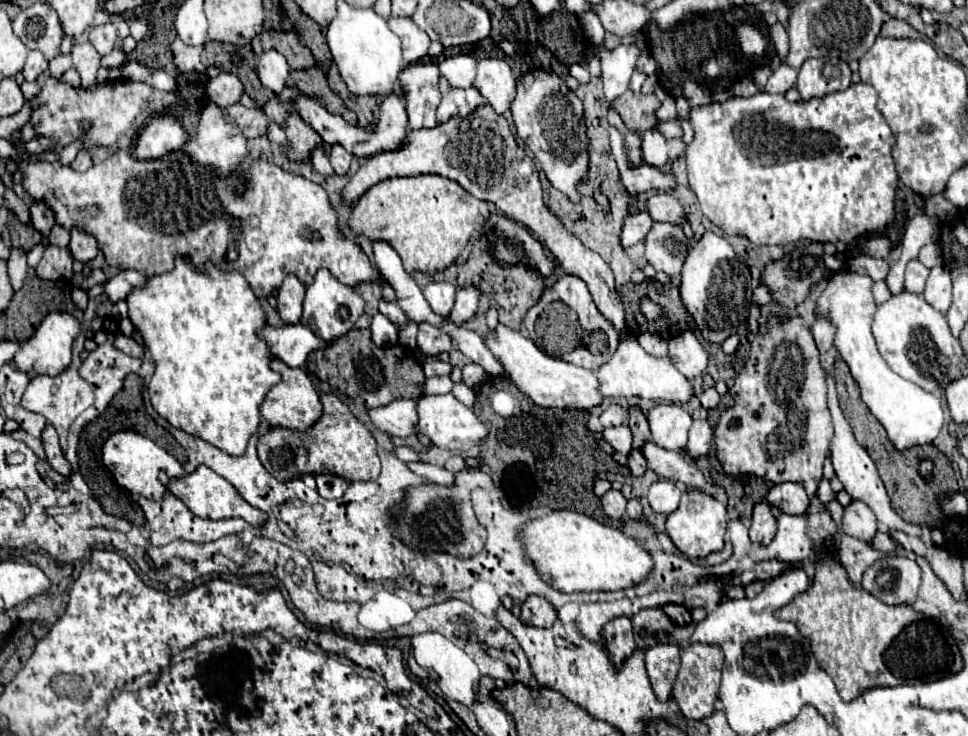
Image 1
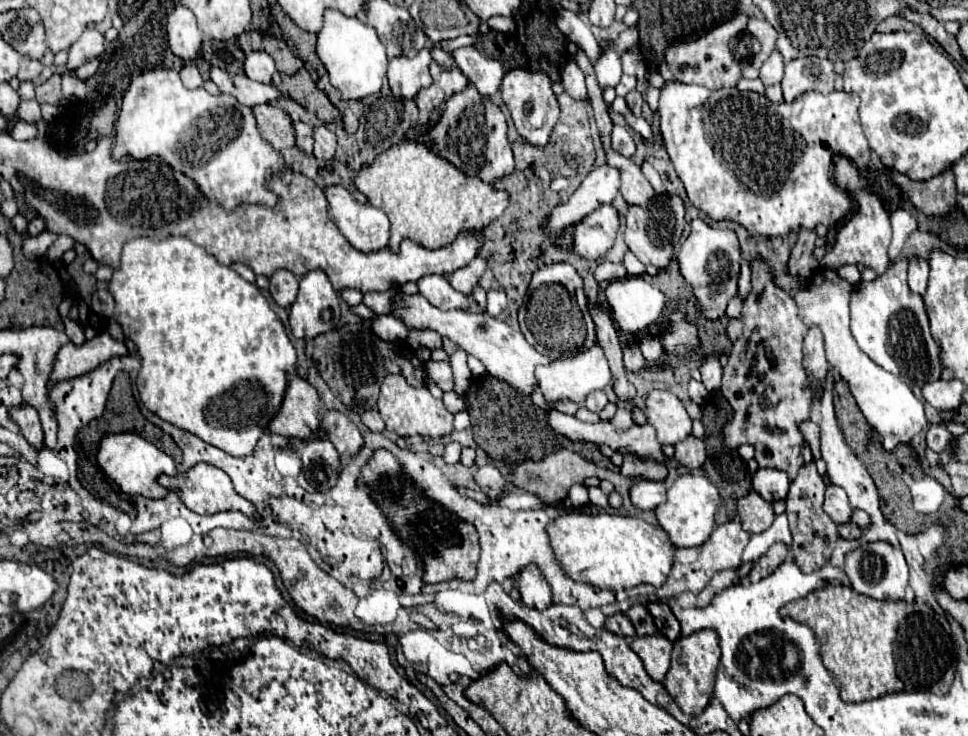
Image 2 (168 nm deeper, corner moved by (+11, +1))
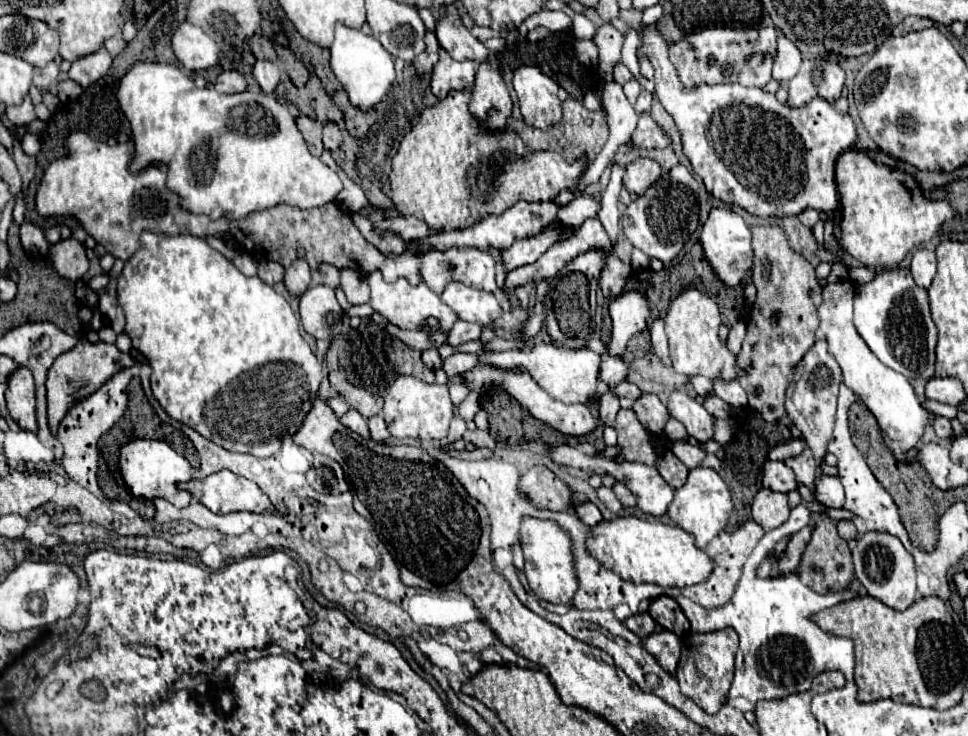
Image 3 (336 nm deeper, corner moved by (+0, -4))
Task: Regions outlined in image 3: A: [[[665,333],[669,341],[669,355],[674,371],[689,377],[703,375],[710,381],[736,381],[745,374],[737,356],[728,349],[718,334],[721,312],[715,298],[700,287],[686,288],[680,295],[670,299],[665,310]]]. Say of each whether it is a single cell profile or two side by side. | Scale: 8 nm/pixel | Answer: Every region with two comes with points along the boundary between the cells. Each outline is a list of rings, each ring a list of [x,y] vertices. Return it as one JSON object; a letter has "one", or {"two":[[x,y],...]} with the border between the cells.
{"A":"one"}

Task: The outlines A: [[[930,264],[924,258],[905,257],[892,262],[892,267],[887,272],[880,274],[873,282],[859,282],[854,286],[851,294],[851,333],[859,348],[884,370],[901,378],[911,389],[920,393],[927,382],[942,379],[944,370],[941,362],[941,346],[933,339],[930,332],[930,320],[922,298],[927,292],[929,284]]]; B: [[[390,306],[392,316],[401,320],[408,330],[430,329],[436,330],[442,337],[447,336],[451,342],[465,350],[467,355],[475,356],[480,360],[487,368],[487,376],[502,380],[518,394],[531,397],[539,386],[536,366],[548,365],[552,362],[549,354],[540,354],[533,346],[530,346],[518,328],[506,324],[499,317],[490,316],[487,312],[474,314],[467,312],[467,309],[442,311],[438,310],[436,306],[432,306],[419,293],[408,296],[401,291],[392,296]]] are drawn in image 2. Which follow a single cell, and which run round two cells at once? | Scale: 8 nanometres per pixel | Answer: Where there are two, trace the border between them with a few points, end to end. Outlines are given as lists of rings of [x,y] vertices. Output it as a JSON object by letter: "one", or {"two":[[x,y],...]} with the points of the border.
{"A":{"two":[[910,257],[907,267],[907,285],[912,291],[921,296]]},"B":"one"}

